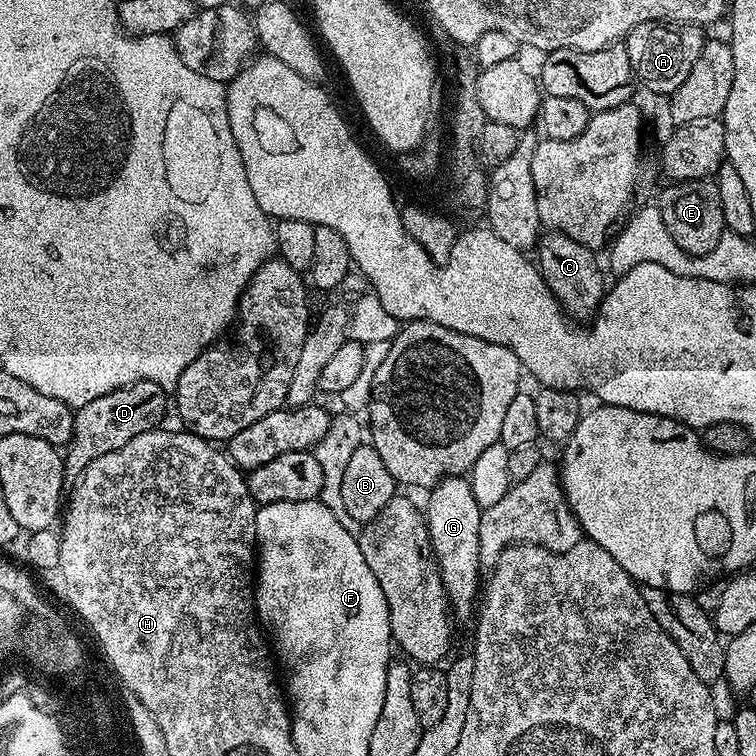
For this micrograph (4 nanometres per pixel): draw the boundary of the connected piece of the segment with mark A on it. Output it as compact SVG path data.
M649 22L634 26L623 41L630 54L632 75L644 88L652 92L671 94L686 82L686 74L698 62L706 39L705 29L698 24L674 24L671 22Z

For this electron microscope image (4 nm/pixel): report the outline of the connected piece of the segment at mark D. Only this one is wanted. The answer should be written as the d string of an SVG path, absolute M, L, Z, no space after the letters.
M139 380L118 390L110 390L110 394L102 394L102 398L94 398L94 402L86 402L86 406L75 409L72 440L63 453L65 477L80 477L86 466L94 462L94 458L102 458L102 454L118 450L118 446L126 446L130 438L138 438L138 434L146 434L161 427L165 423L164 411L167 408L169 410L170 400L165 388L158 386L158 382Z

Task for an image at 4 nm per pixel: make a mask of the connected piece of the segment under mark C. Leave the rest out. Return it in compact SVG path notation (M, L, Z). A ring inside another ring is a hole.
M551 230L541 235L534 249L534 263L540 269L546 286L554 294L560 307L576 322L591 321L606 295L606 272L601 261L600 264L596 261L596 256L597 253L582 246L582 242L574 242L574 238Z

